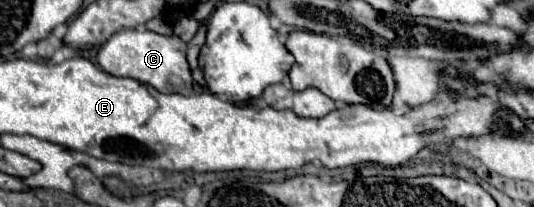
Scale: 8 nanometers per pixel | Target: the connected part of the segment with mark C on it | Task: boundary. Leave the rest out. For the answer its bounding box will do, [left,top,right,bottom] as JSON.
[97,29,193,93]

